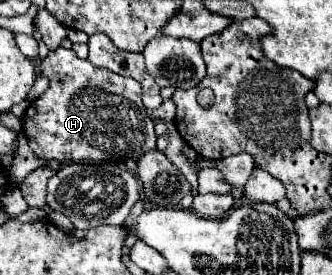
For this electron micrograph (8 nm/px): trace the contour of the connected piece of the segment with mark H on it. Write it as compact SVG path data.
M57 48L41 60L41 74L49 78L49 88L31 102L21 118L23 134L37 158L59 160L61 164L71 164L71 160L127 162L155 148L153 120L143 108L137 80L97 68L65 48Z

